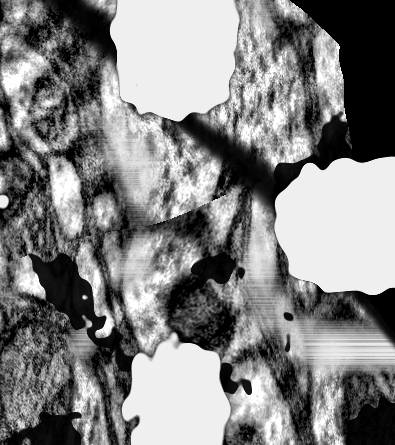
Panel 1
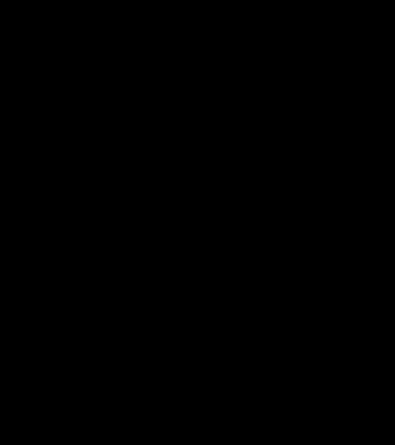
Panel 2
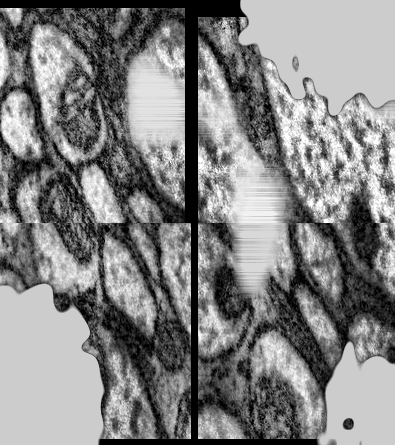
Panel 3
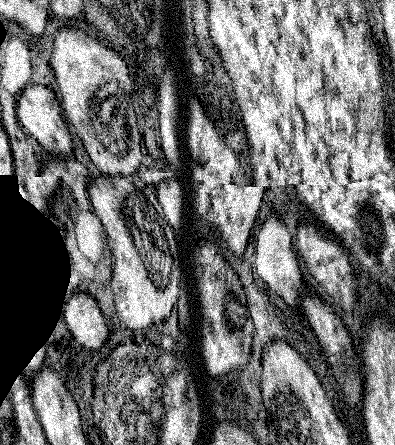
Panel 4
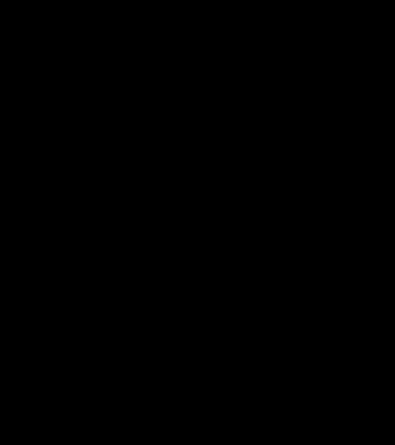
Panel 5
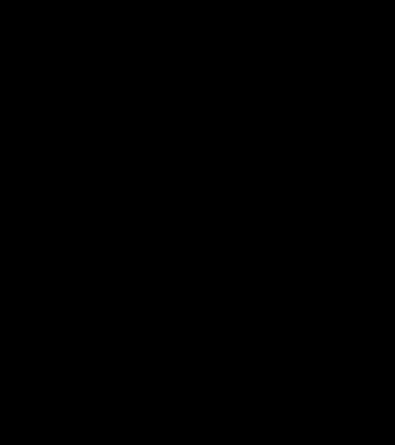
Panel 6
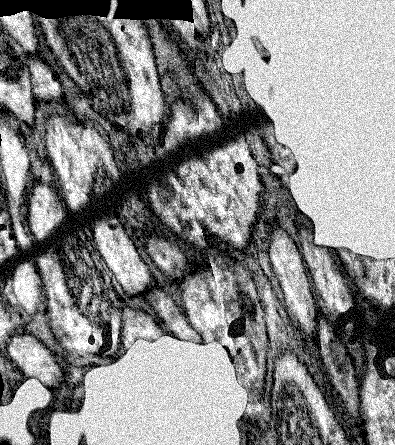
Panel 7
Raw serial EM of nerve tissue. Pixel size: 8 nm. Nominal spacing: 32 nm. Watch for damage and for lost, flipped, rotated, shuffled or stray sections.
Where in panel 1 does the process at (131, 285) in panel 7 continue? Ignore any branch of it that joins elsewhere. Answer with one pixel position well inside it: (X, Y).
(67, 194)

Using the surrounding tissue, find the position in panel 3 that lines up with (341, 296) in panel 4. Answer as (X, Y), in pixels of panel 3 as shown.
(331, 296)

